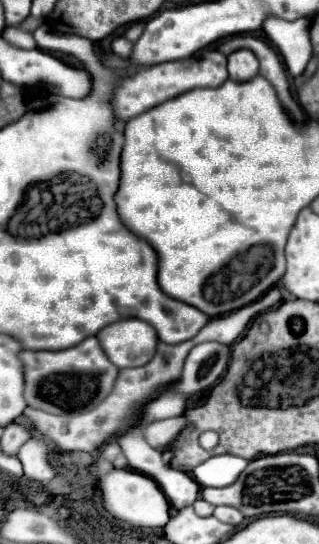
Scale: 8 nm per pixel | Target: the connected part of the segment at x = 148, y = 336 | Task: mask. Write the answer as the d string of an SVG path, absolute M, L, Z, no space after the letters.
M140 319L112 323L98 333L98 339L108 359L120 369L146 365L154 357L158 345L156 329Z

